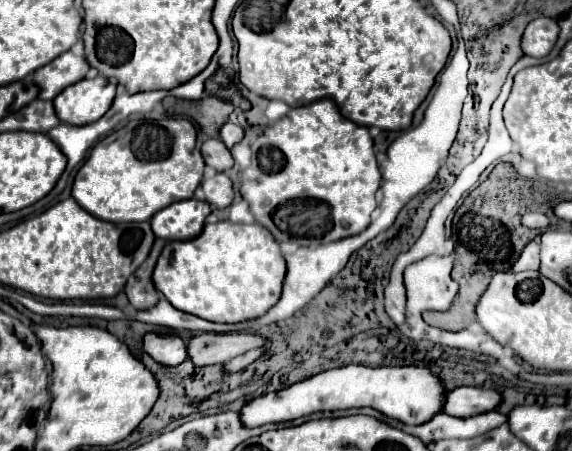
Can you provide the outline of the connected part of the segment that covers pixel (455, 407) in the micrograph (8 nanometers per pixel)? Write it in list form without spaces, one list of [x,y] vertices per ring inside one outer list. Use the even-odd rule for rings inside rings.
[[[458,387],[444,393],[442,413],[452,417],[472,417],[484,411],[492,411],[500,403],[500,395],[482,387]]]

